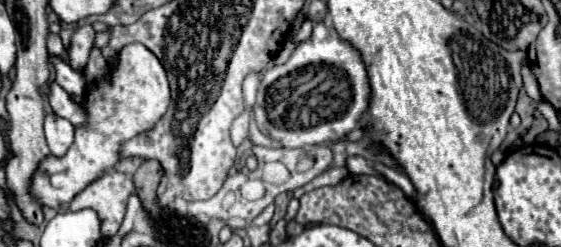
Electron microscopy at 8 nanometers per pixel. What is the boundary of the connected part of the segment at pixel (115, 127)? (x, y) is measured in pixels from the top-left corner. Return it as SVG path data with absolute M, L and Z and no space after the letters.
M139 42L123 46L117 52L115 64L109 66L109 72L101 80L87 86L83 106L89 122L75 128L73 146L61 158L45 158L35 172L31 184L33 196L43 206L67 206L81 190L101 178L101 174L111 170L123 158L119 152L123 142L135 138L137 134L149 132L161 120L169 108L169 102L169 80L159 58Z

